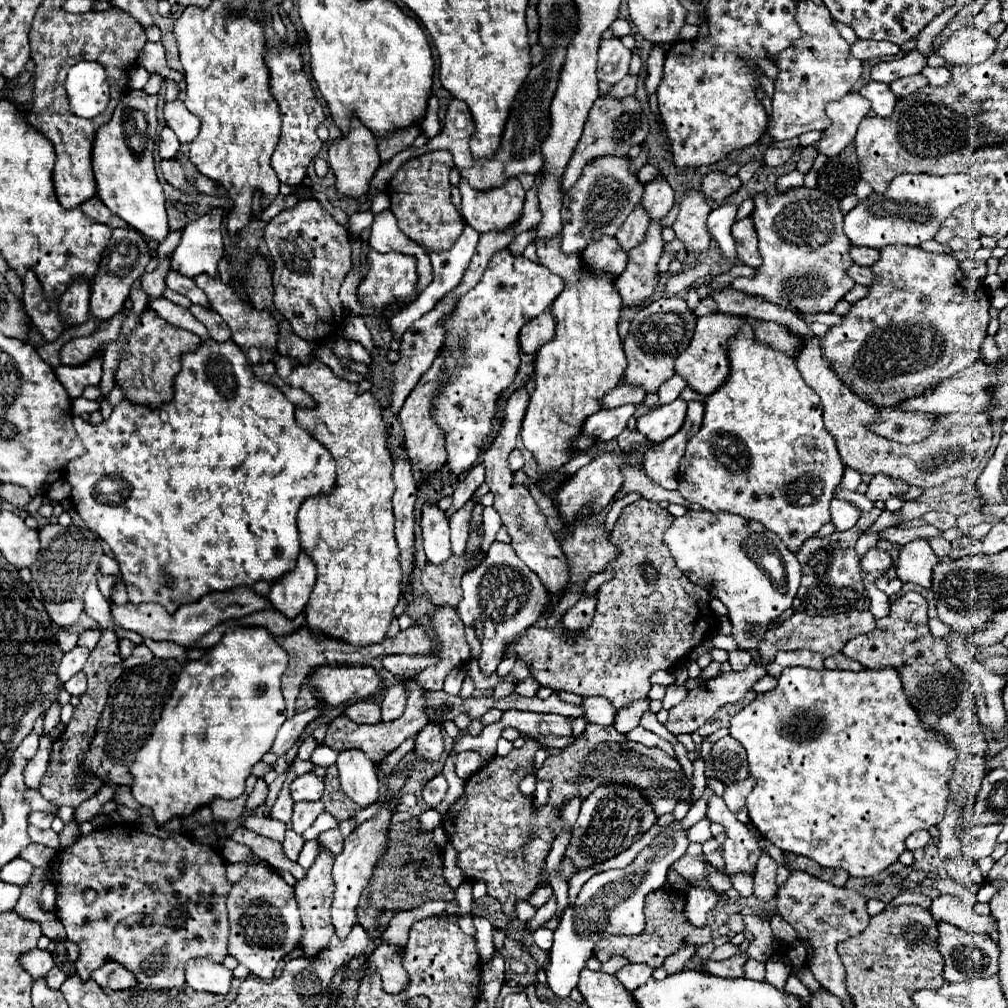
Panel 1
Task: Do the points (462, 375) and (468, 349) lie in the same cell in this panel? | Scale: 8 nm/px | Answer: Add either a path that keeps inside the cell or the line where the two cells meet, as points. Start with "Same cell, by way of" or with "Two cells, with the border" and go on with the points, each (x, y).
Same cell, by way of (476, 366)

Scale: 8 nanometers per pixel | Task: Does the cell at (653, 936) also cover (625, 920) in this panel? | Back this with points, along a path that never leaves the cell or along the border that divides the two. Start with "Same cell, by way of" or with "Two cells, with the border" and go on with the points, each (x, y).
Two cells, with the border (593, 955), (596, 943), (600, 939), (608, 938), (609, 936), (633, 937), (641, 935), (645, 931), (647, 923), (644, 913), (646, 895), (662, 888)

